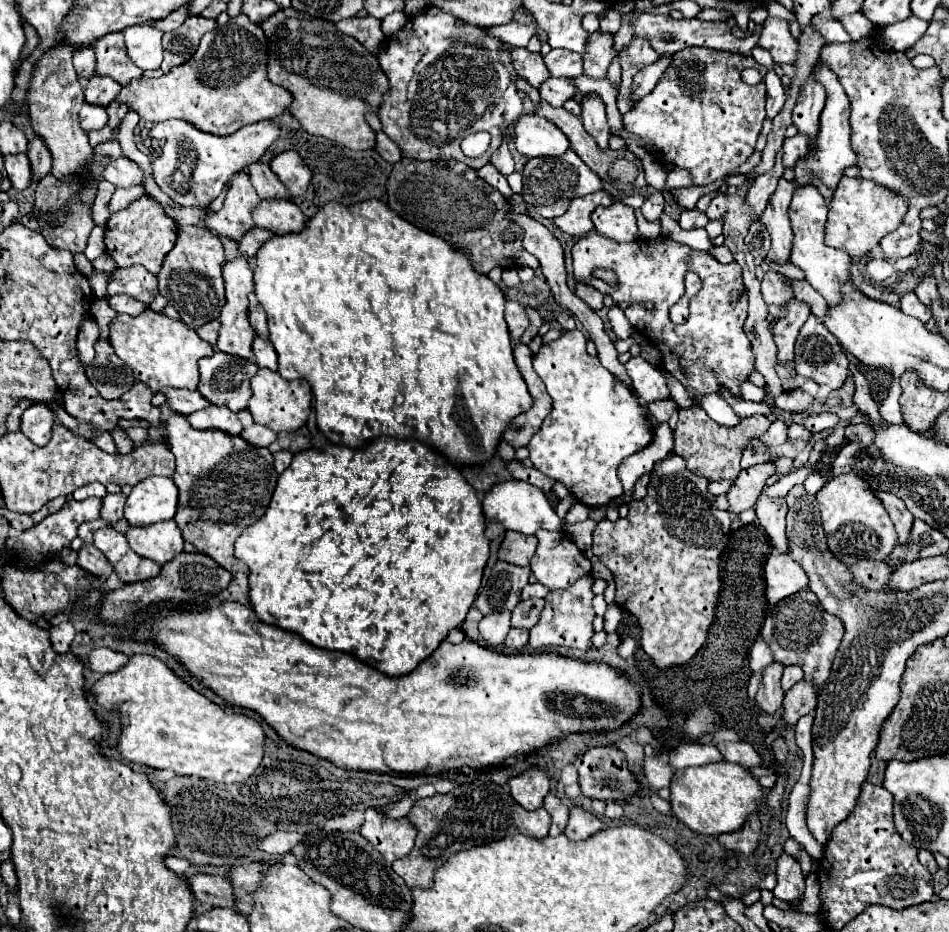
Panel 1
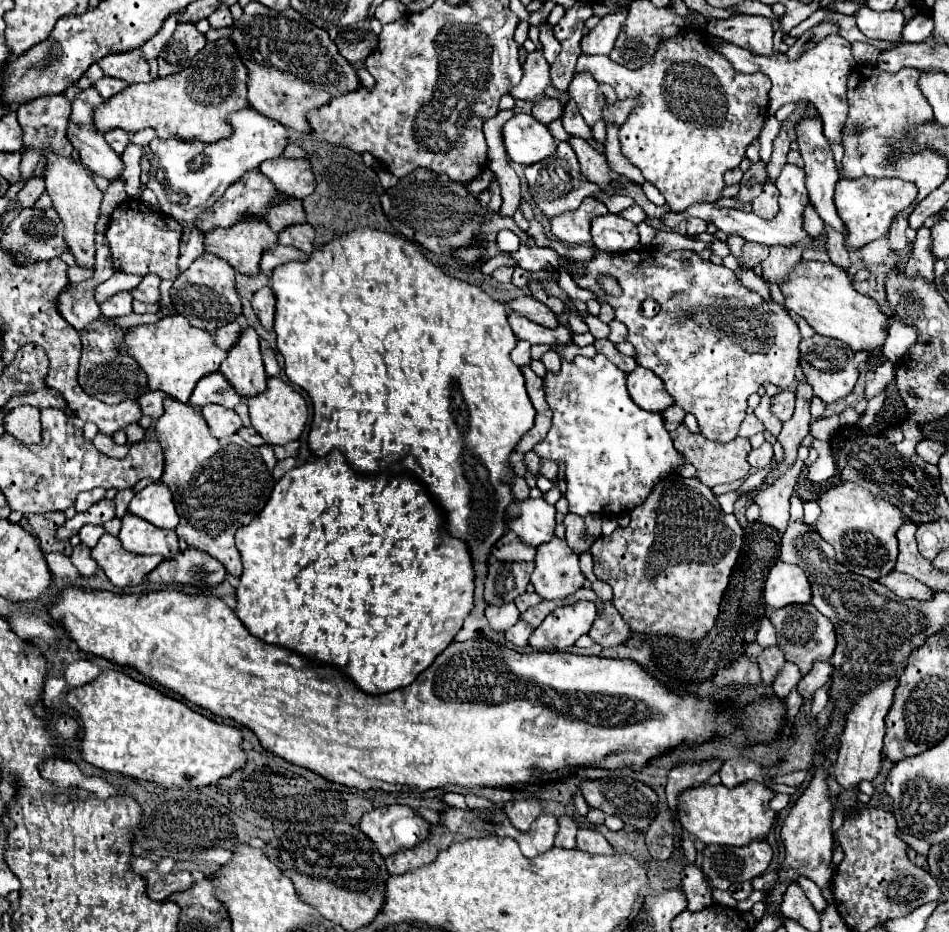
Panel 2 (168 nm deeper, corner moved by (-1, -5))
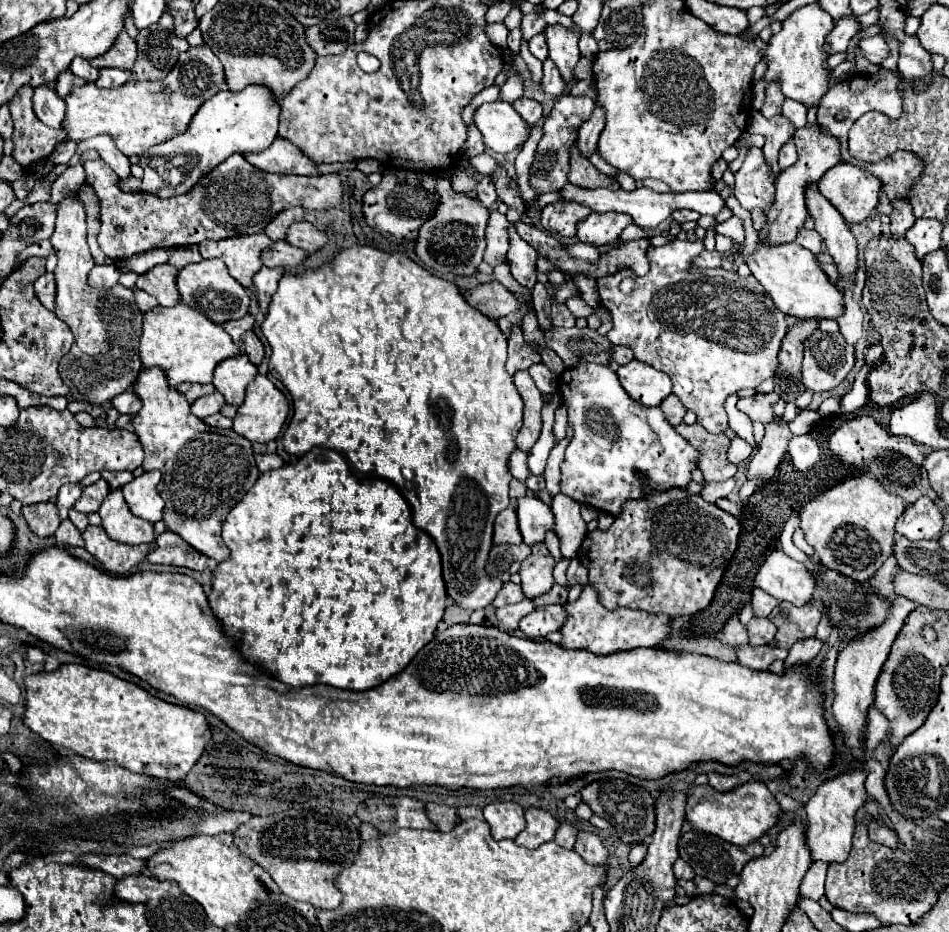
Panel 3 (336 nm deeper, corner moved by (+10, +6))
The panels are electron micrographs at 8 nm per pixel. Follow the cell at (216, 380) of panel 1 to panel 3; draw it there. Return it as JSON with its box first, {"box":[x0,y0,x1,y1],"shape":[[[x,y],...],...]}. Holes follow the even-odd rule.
{"box":[177,382,215,404],"shape":[[[183,382],[183,384],[177,386],[177,390],[179,390],[179,392],[187,398],[187,402],[191,404],[191,402],[195,402],[197,398],[201,398],[203,394],[215,392],[215,386],[213,386],[213,384],[187,384],[187,382]]]}

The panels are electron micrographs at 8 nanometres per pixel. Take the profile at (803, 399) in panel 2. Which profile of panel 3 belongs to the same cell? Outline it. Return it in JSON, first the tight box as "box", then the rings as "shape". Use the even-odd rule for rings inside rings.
{"box":[775,320,819,396],"shape":[[[799,320],[789,326],[781,350],[779,350],[779,368],[775,370],[775,392],[779,396],[799,396],[805,392],[801,382],[801,360],[803,360],[803,342],[817,330],[819,320]]]}

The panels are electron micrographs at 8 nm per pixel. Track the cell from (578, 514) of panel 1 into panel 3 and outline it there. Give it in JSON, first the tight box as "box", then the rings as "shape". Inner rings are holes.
{"box":[551,492,587,558],"shape":[[[559,492],[553,498],[551,510],[555,514],[555,530],[561,540],[561,552],[565,558],[575,558],[577,548],[581,546],[587,532],[587,524],[579,514],[579,502]]]}

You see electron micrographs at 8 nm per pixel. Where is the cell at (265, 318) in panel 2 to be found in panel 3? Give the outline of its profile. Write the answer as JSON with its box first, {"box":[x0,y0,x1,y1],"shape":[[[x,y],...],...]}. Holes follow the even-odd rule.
{"box":[253,268,287,314],"shape":[[[261,268],[255,278],[253,278],[253,284],[255,284],[255,292],[257,292],[257,300],[261,304],[261,312],[267,314],[267,308],[271,304],[271,296],[275,294],[277,290],[277,282],[287,274],[287,270],[283,268]]]}

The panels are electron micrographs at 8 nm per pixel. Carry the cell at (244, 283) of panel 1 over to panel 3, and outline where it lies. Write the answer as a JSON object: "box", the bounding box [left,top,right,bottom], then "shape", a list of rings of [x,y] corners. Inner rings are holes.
{"box":[213,354,257,406],"shape":[[[247,354],[239,358],[227,358],[227,362],[219,362],[215,368],[213,386],[225,396],[225,402],[231,406],[241,406],[245,398],[247,382],[257,374],[257,366],[253,366]]]}

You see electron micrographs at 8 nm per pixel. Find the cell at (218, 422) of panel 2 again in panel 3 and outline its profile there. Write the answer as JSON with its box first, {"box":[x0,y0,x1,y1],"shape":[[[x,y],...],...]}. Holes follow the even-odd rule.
{"box":[191,390,223,418],"shape":[[[215,390],[215,394],[205,394],[201,398],[197,398],[193,404],[191,404],[191,412],[197,416],[197,418],[205,418],[205,416],[211,416],[215,412],[221,410],[223,406],[223,396]]]}

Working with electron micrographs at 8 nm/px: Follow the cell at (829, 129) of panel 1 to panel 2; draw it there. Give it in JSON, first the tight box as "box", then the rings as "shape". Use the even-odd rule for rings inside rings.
{"box":[706,33,856,143],"shape":[[[706,33],[708,45],[722,53],[736,71],[740,73],[752,73],[752,71],[762,71],[770,77],[772,81],[772,93],[770,93],[770,115],[774,115],[782,105],[794,103],[800,99],[810,101],[824,123],[824,135],[830,143],[842,143],[844,141],[844,125],[848,117],[848,101],[846,101],[846,79],[850,71],[856,67],[856,59],[852,57],[850,43],[838,35],[830,35],[822,39],[814,49],[808,49],[800,59],[788,61],[786,55],[774,55],[774,57],[758,57],[734,43],[728,41],[718,41],[710,33]]]}

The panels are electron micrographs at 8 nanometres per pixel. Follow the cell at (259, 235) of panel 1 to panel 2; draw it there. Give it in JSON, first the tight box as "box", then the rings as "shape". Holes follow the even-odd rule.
{"box":[260,245,306,277],"shape":[[[276,245],[276,247],[266,249],[266,251],[262,253],[262,259],[260,259],[260,271],[262,271],[264,275],[270,277],[270,273],[274,271],[274,267],[278,267],[278,265],[282,265],[282,263],[286,263],[286,261],[296,261],[296,259],[298,259],[298,261],[306,261],[304,255],[306,255],[306,253],[298,251],[296,247]]]}

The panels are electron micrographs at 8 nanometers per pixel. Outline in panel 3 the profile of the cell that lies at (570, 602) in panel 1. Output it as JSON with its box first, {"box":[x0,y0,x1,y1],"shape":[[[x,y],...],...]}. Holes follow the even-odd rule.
{"box":[519,604,567,638],"shape":[[[559,604],[535,608],[529,616],[525,616],[519,622],[519,630],[529,638],[543,638],[549,632],[559,630],[559,626],[565,618],[567,618],[567,612]]]}

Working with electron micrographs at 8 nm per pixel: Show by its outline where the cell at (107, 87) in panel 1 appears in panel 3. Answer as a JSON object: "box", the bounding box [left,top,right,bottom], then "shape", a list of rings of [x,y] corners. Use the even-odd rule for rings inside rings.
{"box":[95,68,131,88],"shape":[[[103,68],[99,70],[101,76],[95,82],[99,88],[119,88],[123,84],[127,84],[131,80],[131,72],[129,70],[119,70],[119,68]]]}

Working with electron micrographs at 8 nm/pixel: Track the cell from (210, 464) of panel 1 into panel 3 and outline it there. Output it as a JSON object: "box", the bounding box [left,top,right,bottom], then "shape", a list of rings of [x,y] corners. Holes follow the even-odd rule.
{"box":[131,368,259,562],"shape":[[[143,368],[139,376],[133,382],[133,392],[143,402],[141,410],[131,418],[133,432],[137,434],[137,440],[143,446],[145,460],[143,470],[161,470],[163,480],[159,484],[159,494],[165,500],[163,510],[163,522],[167,528],[175,534],[179,534],[189,546],[199,550],[201,554],[223,562],[229,558],[229,550],[221,540],[221,526],[225,522],[225,516],[229,510],[251,490],[255,480],[259,478],[259,470],[255,470],[255,458],[251,450],[251,442],[245,438],[239,438],[233,430],[219,430],[203,424],[199,418],[195,418],[189,410],[189,402],[179,394],[177,388],[171,388],[167,382],[167,376],[161,368]]]}

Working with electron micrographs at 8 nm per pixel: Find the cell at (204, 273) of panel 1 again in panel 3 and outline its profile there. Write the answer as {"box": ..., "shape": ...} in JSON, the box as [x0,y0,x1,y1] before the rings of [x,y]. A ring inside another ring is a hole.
{"box":[177,260,249,324],"shape":[[[201,260],[199,264],[189,264],[179,272],[177,278],[181,302],[199,310],[215,324],[225,324],[229,320],[239,320],[249,312],[249,294],[247,290],[231,278],[229,270],[219,260]]]}

